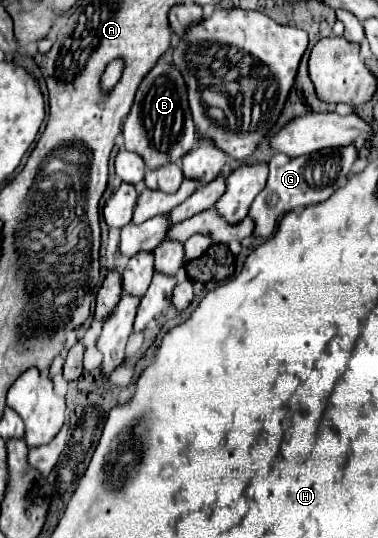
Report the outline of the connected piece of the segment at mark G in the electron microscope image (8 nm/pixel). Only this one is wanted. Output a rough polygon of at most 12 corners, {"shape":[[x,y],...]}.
{"shape":[[356,146],[274,154],[248,216],[268,238],[286,212],[328,200]]}

